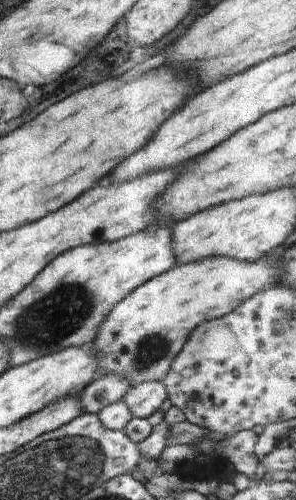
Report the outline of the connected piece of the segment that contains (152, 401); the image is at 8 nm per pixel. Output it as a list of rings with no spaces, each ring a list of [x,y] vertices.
[[[148,381],[129,387],[122,402],[127,404],[131,417],[147,419],[160,410],[167,399],[165,386],[161,381]]]

